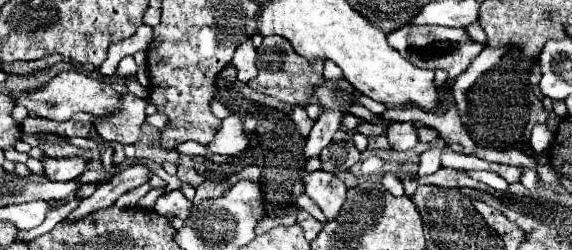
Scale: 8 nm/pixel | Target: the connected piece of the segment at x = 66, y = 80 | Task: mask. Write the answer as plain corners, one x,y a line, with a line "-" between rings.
64,71
58,77
54,77
50,83
46,83
44,87
30,91
30,95
26,97
20,97
16,103
24,105
32,115
54,119
54,121
68,121
72,119
74,113
80,113
80,111
92,113
92,115
114,115
122,111
120,99
122,95
118,91
114,91
110,85
98,79
92,79
78,71

